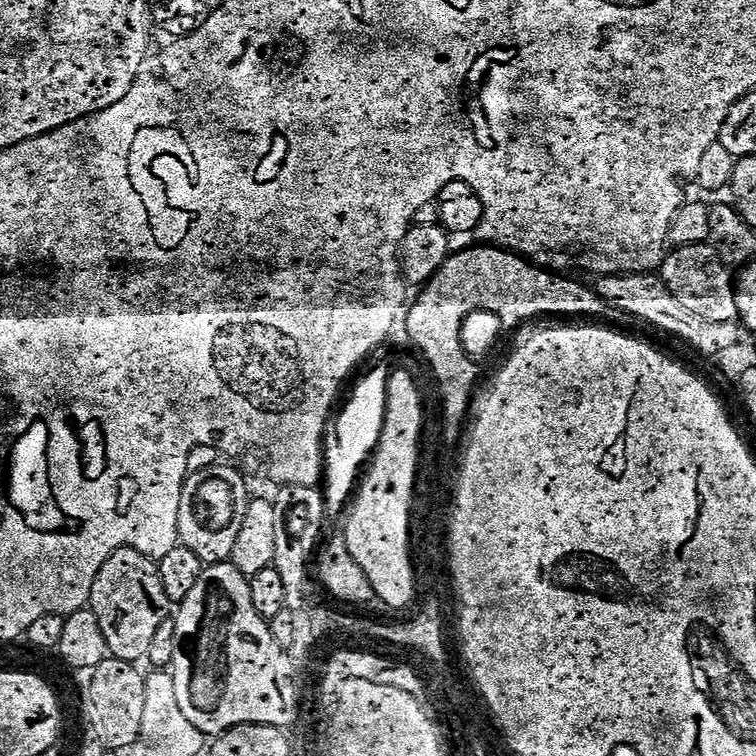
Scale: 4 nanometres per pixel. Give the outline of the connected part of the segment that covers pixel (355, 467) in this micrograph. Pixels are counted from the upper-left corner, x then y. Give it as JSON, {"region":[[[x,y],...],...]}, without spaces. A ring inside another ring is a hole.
{"region":[[[378,372],[368,378],[353,399],[352,406],[341,409],[342,414],[336,424],[336,455],[329,455],[326,460],[328,488],[324,490],[324,496],[332,506],[346,502],[348,504],[351,501],[363,468],[380,443],[388,406],[388,393],[384,390],[384,372]]]}

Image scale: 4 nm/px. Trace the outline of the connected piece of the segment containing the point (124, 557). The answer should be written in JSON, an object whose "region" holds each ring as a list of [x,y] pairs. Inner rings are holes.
{"region":[[[119,548],[114,555],[102,566],[102,570],[96,575],[96,581],[92,587],[92,599],[90,611],[98,618],[98,626],[102,626],[102,634],[106,634],[108,651],[115,659],[129,662],[140,662],[147,657],[154,641],[154,634],[164,620],[169,619],[170,605],[166,598],[166,586],[162,586],[160,569],[157,561],[144,556],[136,548]]]}

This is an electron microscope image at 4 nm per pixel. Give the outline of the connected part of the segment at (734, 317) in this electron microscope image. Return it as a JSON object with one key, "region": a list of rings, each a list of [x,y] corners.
{"region":[[[711,243],[695,244],[672,248],[665,255],[662,275],[670,294],[690,310],[690,314],[698,314],[698,318],[706,318],[709,322],[735,324],[739,321],[738,302],[736,301],[736,285],[729,265],[725,264]]]}

